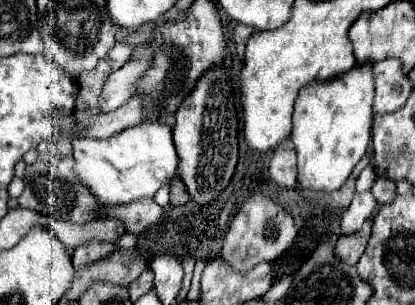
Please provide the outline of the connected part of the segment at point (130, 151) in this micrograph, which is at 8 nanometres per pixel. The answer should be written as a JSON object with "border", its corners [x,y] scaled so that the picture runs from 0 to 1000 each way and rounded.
{"border":[[[340,400],[335,413],[316,413],[263,459],[214,459],[214,452],[181,452],[176,459],[176,511],[181,511],[181,577],[210,610],[219,643],[239,656],[248,675],[292,675],[311,669],[335,649],[369,649],[369,636],[393,610],[407,603],[412,584],[427,570],[427,498],[417,479],[417,433],[393,400]]]}

